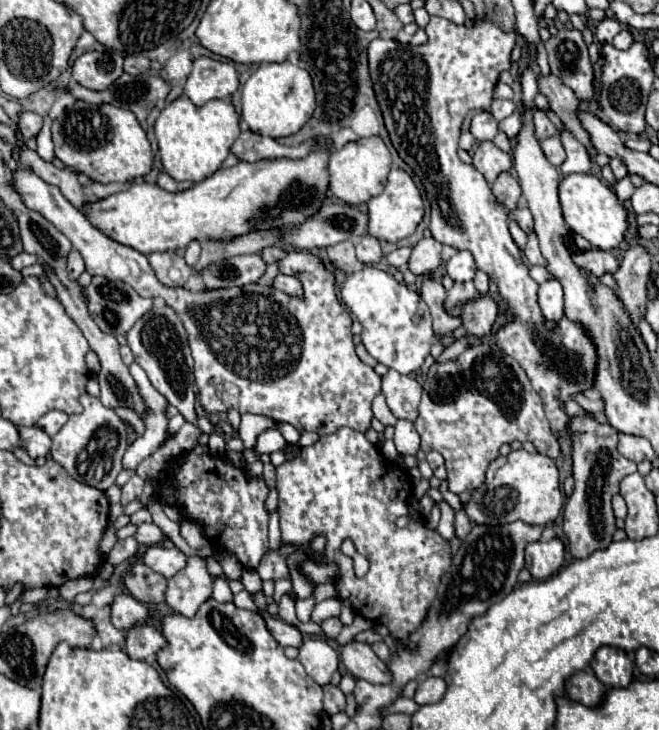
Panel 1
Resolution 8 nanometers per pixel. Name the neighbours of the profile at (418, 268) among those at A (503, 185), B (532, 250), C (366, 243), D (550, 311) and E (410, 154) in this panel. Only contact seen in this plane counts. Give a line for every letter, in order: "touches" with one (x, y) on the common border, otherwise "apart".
A: apart
B: apart
C: apart
D: apart
E: touches (437, 241)

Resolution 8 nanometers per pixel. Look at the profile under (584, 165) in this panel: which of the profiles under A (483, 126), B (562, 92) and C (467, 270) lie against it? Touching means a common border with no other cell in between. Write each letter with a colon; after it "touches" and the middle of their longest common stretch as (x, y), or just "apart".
A: apart
B: touches (578, 140)
C: apart

